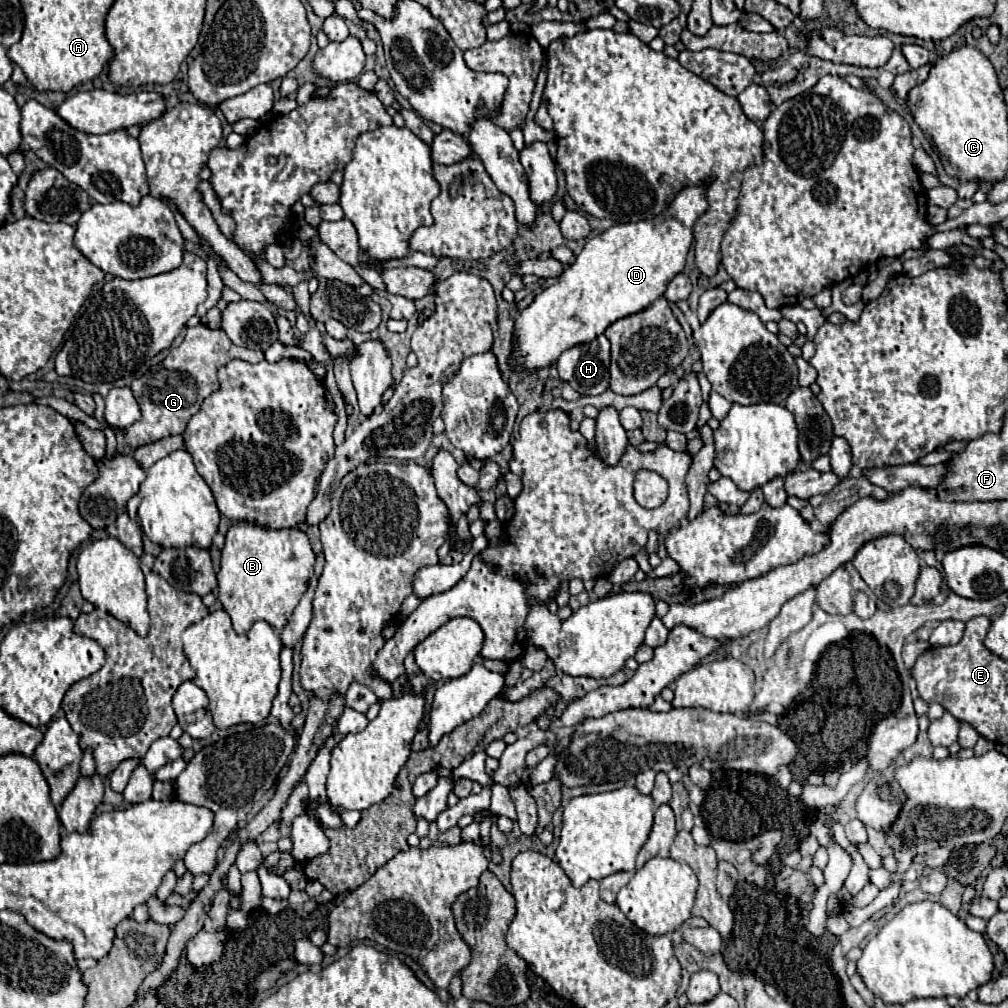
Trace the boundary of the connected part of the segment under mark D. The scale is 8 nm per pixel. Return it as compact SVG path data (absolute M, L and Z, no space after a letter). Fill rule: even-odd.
M685 187L679 195L675 195L673 203L665 213L655 217L653 221L639 221L639 223L623 223L607 229L601 235L587 239L583 251L575 257L575 263L569 265L567 271L561 273L555 285L547 287L539 293L529 307L521 311L515 321L515 347L509 355L507 363L515 369L525 367L527 371L545 369L555 365L559 355L569 347L591 343L597 335L601 335L611 323L633 315L637 311L647 309L655 299L659 299L667 287L667 283L683 271L689 247L693 243L693 223L699 215L707 211L705 191L701 187Z

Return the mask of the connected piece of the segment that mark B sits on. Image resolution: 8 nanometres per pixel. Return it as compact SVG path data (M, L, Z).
M245 521L229 527L225 547L221 551L219 601L231 615L233 629L243 635L255 621L267 621L273 629L283 629L301 595L307 591L313 575L315 553L309 537L301 531L279 529L271 531Z

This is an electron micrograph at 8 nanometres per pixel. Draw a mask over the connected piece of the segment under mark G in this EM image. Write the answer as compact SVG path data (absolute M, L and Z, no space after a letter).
M203 323L197 327L189 327L185 339L179 347L171 349L171 353L155 367L149 369L143 377L131 383L131 391L141 407L141 421L133 423L125 429L125 441L137 449L141 445L159 441L169 435L181 435L189 423L189 419L201 409L201 403L207 395L217 391L217 369L219 365L227 365L231 359L243 359L247 363L263 361L261 351L251 351L245 347L237 347L229 341L225 331L211 329Z

